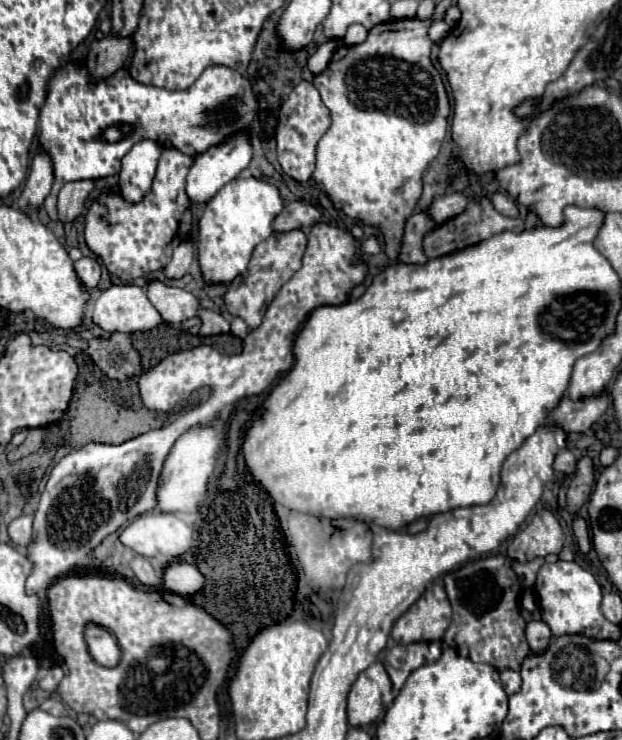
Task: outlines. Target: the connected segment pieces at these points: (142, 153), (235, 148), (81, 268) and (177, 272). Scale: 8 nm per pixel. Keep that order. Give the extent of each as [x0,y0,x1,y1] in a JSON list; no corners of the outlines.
[[119,141,161,201],[187,133,253,203],[75,257,101,289],[165,241,195,279]]

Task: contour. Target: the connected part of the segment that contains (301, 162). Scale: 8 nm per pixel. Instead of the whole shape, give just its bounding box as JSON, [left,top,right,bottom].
[277,81,331,183]

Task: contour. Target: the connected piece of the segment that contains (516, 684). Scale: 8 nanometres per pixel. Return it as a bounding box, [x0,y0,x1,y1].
[501,669,521,695]

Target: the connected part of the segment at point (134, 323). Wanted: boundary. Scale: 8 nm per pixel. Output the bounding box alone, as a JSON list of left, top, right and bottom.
[93,283,163,333]

